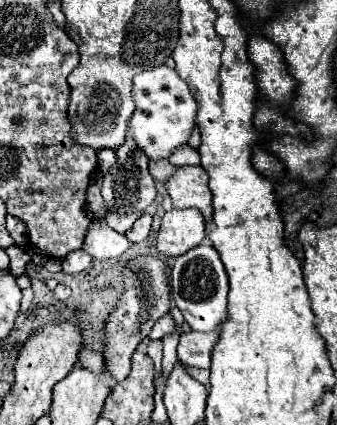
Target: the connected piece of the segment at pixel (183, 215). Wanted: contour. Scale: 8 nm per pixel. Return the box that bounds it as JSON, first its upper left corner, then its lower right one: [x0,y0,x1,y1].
[156,209,206,257]

